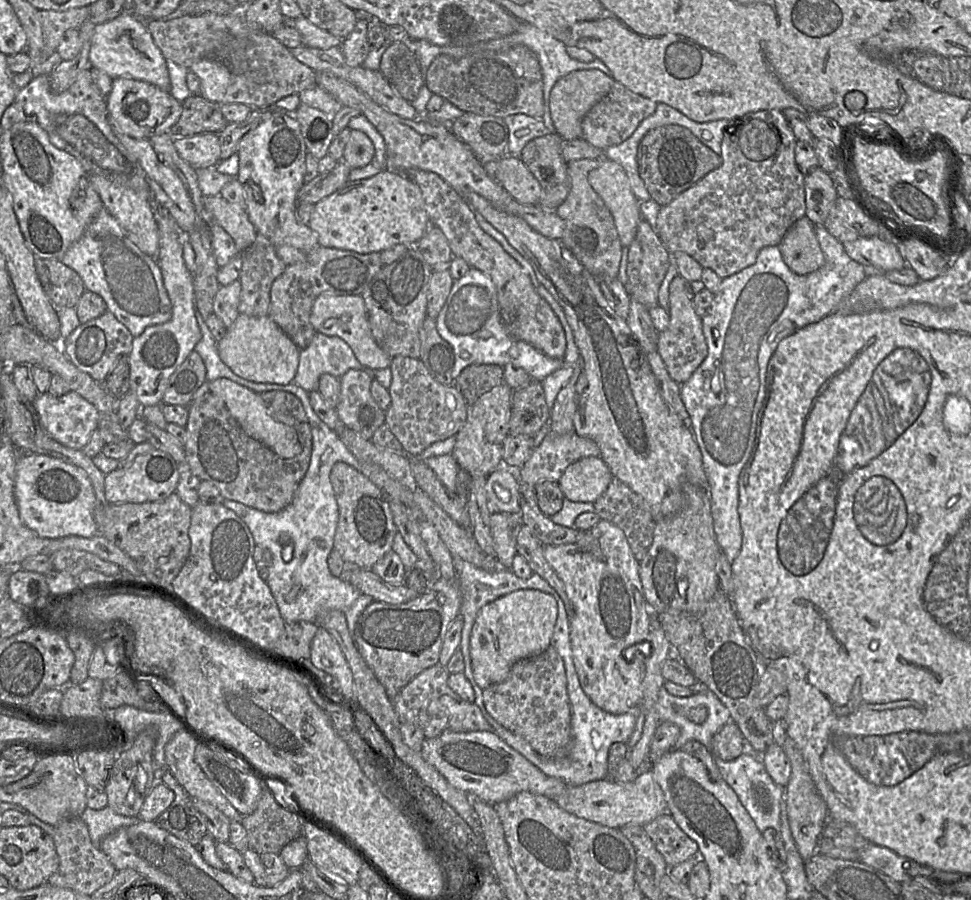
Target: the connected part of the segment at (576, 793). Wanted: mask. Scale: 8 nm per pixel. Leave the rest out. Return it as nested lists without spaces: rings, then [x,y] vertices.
[[[651,769],[637,776],[632,782],[603,779],[578,786],[568,786],[564,793],[554,799],[567,812],[610,828],[625,825],[645,826],[656,817],[668,813],[663,791]]]

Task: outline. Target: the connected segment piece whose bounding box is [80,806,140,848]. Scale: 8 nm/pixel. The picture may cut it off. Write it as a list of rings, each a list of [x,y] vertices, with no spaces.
[[[108,806],[100,810],[87,807],[80,817],[87,824],[92,843],[99,848],[102,840],[109,834],[140,821],[138,816],[126,817]]]

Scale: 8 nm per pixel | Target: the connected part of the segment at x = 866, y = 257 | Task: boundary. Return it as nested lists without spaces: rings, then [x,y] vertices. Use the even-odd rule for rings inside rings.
[[[861,237],[842,243],[850,258],[862,265],[871,265],[883,270],[899,270],[907,265],[898,249],[898,243],[878,237]]]

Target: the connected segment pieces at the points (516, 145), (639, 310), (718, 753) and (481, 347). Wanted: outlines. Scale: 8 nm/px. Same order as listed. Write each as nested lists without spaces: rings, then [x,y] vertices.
[[[524,114],[505,117],[504,122],[509,129],[507,155],[520,157],[523,148],[532,140],[551,134],[541,119]]]
[[[631,298],[627,323],[645,354],[657,352],[659,333],[654,327],[648,309]]]
[[[728,722],[712,738],[711,751],[715,758],[731,761],[740,756],[747,749],[747,741],[734,722]]]
[[[470,267],[463,277],[454,281],[449,296],[436,318],[436,327],[439,335],[450,344],[454,353],[454,365],[451,373],[453,381],[465,367],[472,364],[496,364],[500,366],[513,364],[523,368],[532,379],[540,382],[563,365],[562,359],[551,358],[530,344],[515,340],[507,335],[500,321],[495,285],[486,274],[475,268]]]

